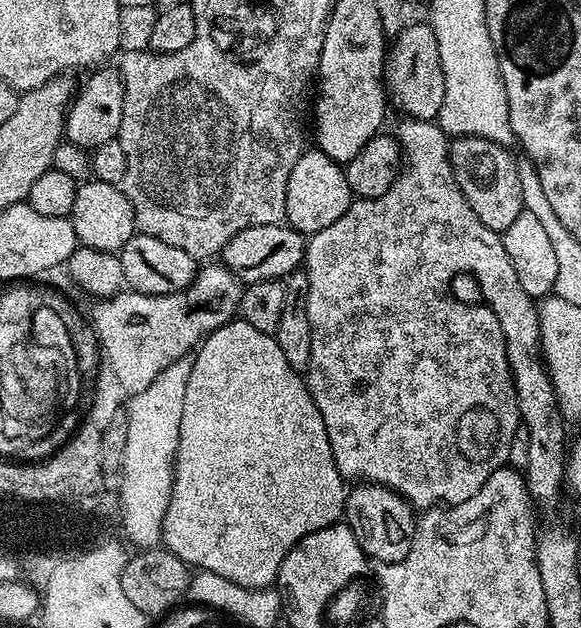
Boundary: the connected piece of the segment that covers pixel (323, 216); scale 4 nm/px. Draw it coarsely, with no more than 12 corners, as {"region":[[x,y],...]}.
{"region":[[303,151],[285,222],[309,237],[350,208],[343,164]]}

